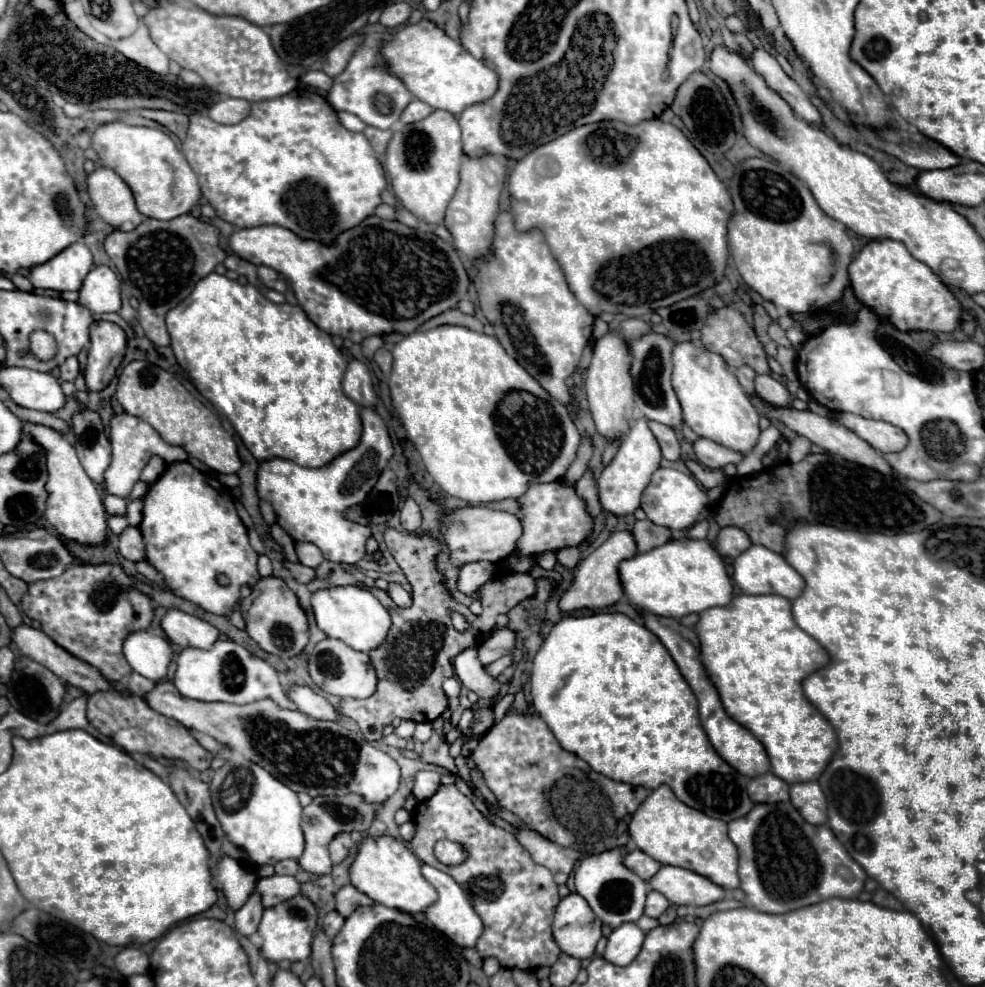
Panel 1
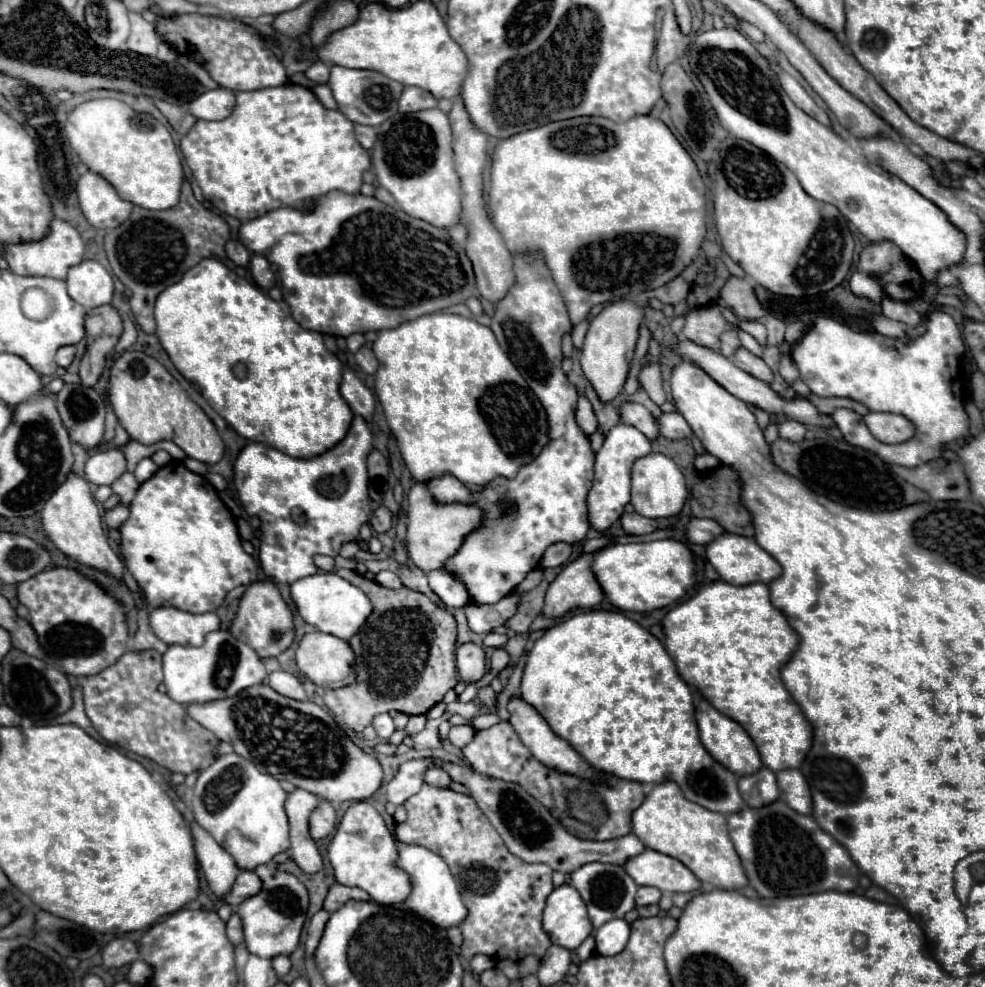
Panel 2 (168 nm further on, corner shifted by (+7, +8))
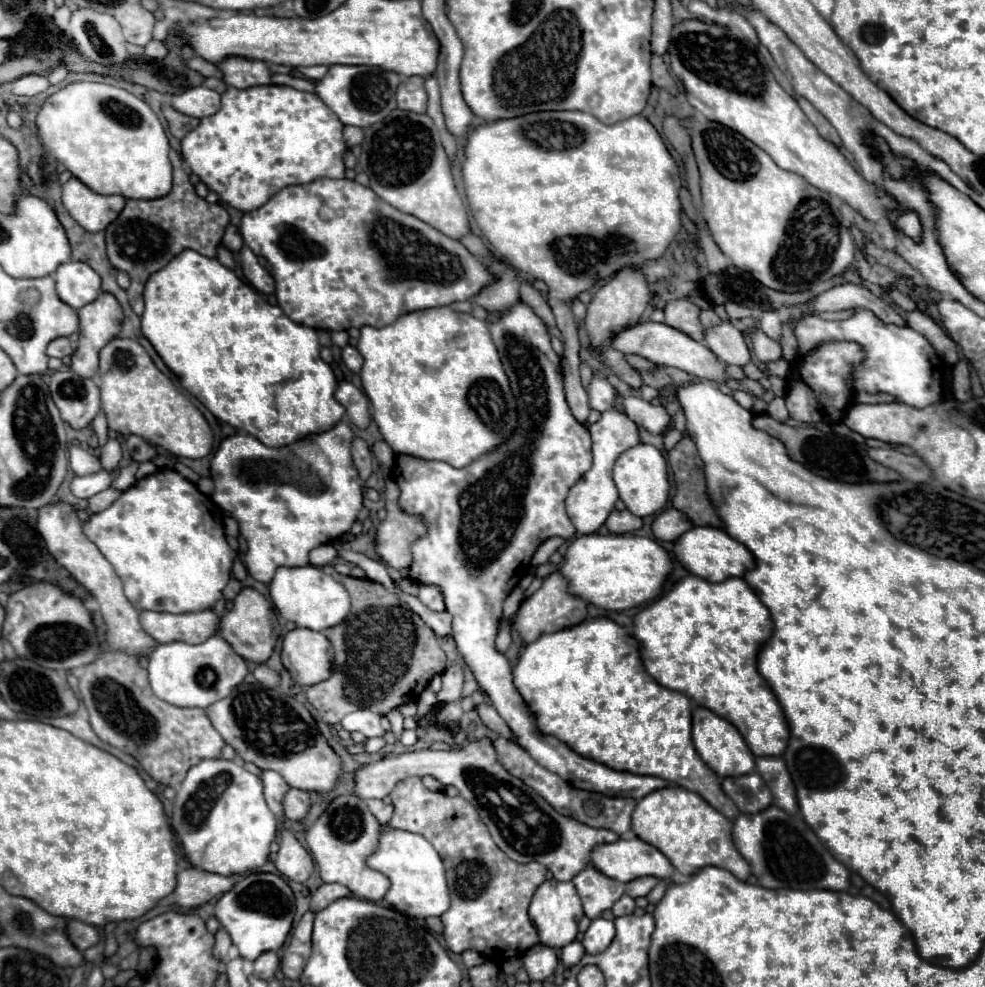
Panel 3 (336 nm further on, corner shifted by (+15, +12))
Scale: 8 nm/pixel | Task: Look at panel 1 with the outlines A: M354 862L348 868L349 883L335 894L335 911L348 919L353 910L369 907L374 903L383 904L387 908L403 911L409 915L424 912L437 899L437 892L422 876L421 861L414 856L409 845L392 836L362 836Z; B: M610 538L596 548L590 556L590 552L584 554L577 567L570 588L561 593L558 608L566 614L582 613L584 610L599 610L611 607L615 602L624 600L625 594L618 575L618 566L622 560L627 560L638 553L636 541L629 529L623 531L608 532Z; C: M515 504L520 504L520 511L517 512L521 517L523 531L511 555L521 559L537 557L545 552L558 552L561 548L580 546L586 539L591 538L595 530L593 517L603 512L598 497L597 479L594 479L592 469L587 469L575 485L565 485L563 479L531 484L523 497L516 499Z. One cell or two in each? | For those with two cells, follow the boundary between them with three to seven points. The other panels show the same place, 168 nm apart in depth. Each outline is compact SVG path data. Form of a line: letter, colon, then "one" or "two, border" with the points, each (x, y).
A: two, border (349, 883), (365, 893), (374, 902)
B: one
C: two, border (575, 485), (575, 491), (585, 502), (587, 512), (592, 517)

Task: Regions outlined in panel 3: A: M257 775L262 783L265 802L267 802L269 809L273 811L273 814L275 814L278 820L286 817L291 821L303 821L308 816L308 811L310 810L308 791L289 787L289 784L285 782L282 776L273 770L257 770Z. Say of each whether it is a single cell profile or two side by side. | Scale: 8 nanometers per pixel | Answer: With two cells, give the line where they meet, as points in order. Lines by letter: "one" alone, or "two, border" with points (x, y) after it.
A: two, border (290, 787), (281, 798), (281, 808), (284, 816)

